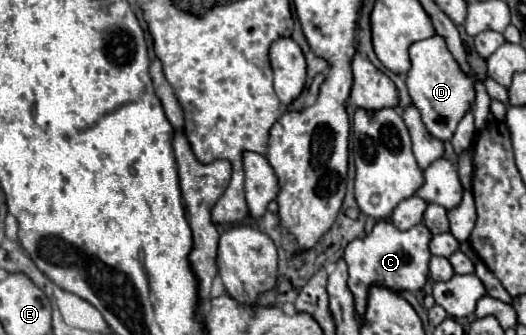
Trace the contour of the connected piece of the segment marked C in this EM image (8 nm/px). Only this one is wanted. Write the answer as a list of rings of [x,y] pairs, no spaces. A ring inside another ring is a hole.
[[[378,221],[366,237],[356,239],[346,247],[344,259],[348,263],[348,273],[350,273],[348,287],[354,293],[358,315],[364,313],[368,287],[374,283],[386,285],[394,291],[418,291],[424,287],[428,279],[428,263],[432,257],[428,249],[430,239],[432,233],[424,223],[418,223],[410,231],[400,231],[390,221]]]

